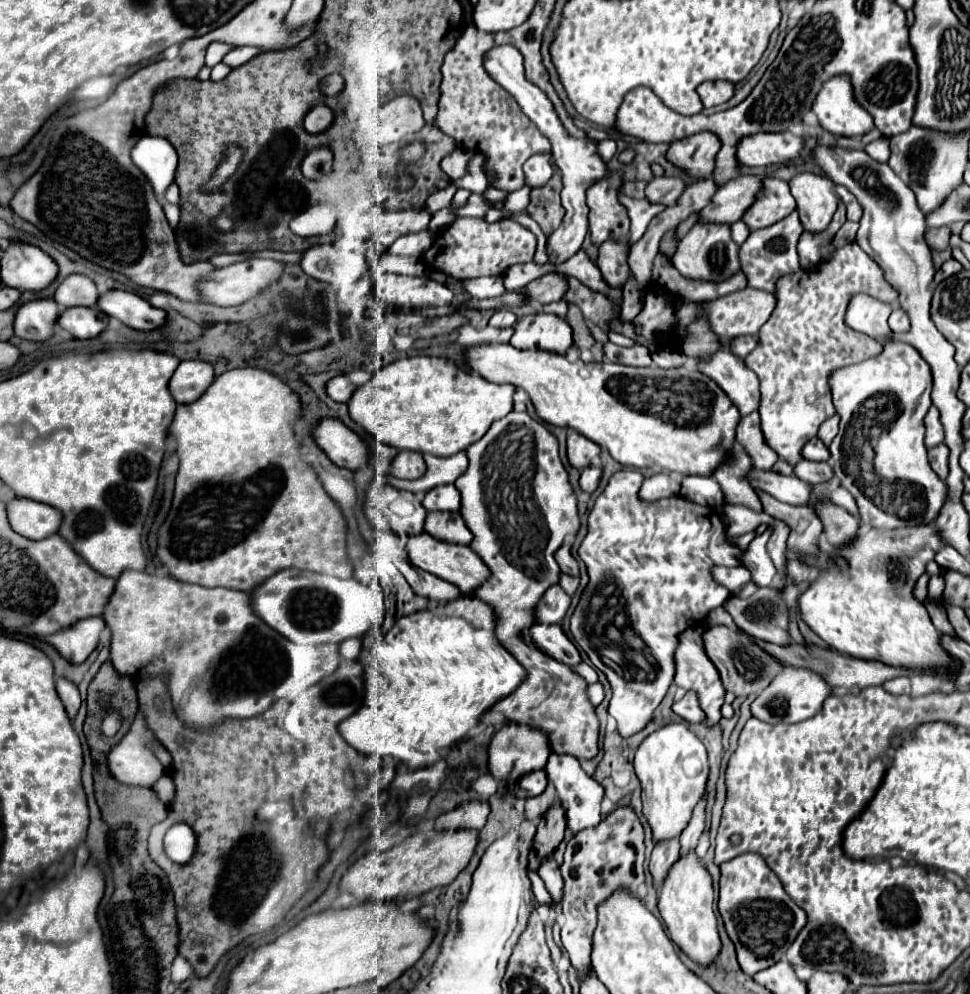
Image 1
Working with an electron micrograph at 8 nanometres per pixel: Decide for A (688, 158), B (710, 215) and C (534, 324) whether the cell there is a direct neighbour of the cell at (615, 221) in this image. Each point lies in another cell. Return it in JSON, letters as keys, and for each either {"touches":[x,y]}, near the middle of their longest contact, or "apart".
{"A":"apart","B":"apart","C":"apart"}

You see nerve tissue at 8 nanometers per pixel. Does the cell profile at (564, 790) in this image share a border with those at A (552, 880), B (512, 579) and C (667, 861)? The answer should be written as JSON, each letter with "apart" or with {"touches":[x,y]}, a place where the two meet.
{"A":"apart","B":{"touches":[566,754]},"C":"apart"}

